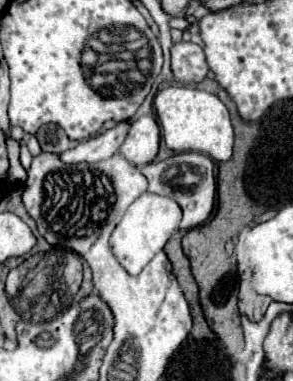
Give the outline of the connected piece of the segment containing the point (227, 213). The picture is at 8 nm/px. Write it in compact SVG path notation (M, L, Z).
M205 78L201 84L197 84L197 88L219 96L221 102L229 108L231 124L235 130L235 148L233 148L231 160L219 164L217 212L207 224L189 230L183 236L183 252L191 260L191 272L193 272L195 282L199 284L199 302L201 302L207 324L217 334L221 346L227 352L241 352L243 350L243 330L241 330L241 320L239 320L241 314L237 310L237 266L235 266L235 260L227 254L227 242L233 240L233 236L239 234L239 230L243 230L243 226L249 226L255 220L253 206L247 206L249 198L247 198L245 190L241 190L241 188L243 188L243 170L245 170L245 162L247 162L247 152L249 152L253 138L259 134L259 124L257 122L253 122L253 124L243 122L239 118L235 102L229 98L229 94L215 80Z

